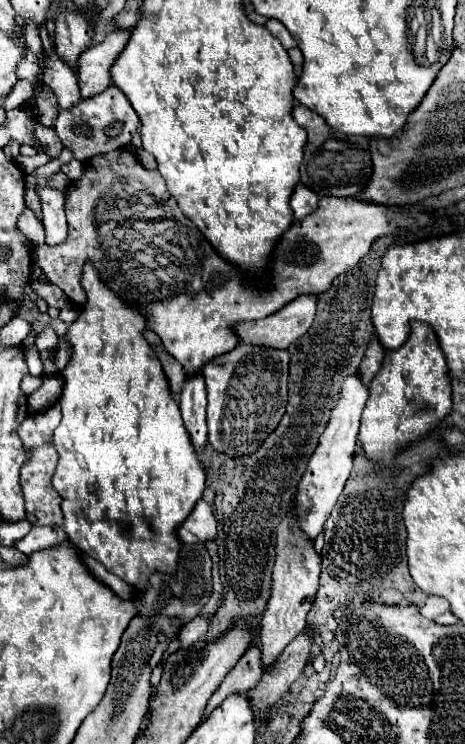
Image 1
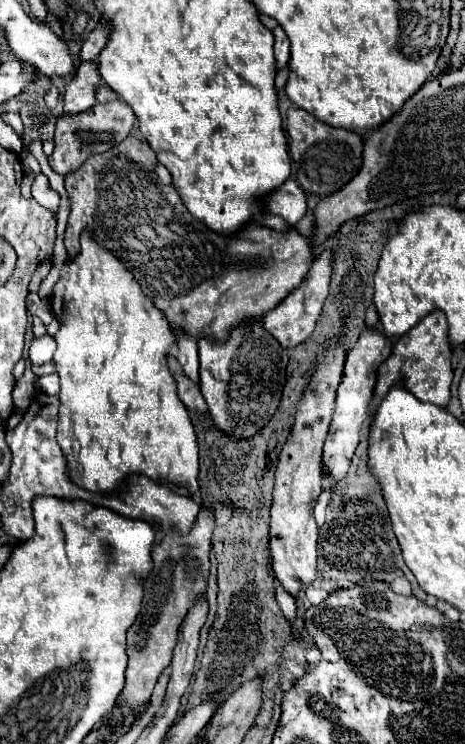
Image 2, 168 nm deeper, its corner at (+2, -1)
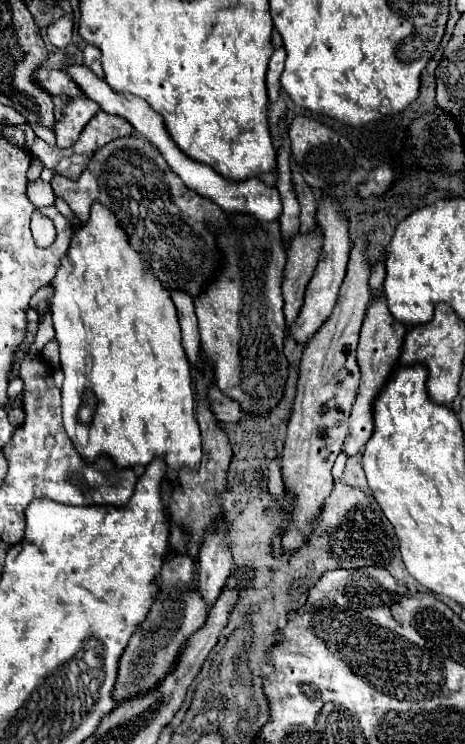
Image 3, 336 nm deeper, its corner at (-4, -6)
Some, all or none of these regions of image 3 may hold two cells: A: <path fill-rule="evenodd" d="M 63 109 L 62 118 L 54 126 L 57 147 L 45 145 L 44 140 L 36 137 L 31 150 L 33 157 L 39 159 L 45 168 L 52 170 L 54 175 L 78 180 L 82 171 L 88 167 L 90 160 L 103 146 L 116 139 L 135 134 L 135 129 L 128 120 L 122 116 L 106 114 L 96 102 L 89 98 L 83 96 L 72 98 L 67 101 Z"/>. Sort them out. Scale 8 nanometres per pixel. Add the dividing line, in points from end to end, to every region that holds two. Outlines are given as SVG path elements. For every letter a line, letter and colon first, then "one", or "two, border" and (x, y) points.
A: two, border (100, 109), (67, 147), (57, 147)

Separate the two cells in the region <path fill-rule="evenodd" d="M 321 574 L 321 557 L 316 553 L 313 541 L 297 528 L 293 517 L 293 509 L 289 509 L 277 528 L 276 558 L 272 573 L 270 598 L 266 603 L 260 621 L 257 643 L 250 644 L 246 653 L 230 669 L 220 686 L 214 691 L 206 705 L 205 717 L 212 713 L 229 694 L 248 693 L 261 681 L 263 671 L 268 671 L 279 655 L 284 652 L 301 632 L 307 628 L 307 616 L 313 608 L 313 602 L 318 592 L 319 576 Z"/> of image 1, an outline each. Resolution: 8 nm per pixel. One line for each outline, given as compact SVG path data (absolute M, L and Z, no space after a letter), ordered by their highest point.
M289 509L277 528L276 558L272 573L270 598L260 621L257 643L261 651L263 671L268 671L301 632L307 628L307 616L313 608L321 574L321 557L316 553L313 541L297 528L293 509Z
M252 643L208 700L205 717L209 716L217 706L220 706L229 694L248 693L261 681L262 676L263 664L261 662L260 647L258 643Z

